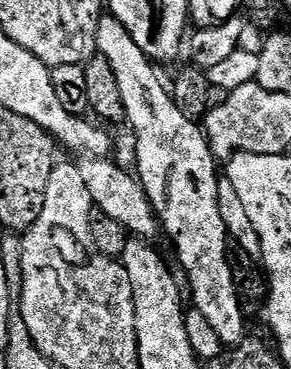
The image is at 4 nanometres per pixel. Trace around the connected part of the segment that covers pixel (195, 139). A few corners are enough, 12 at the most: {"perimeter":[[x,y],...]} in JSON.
{"perimeter":[[117,21],[93,44],[121,92],[125,144],[192,309],[245,334],[214,153]]}

